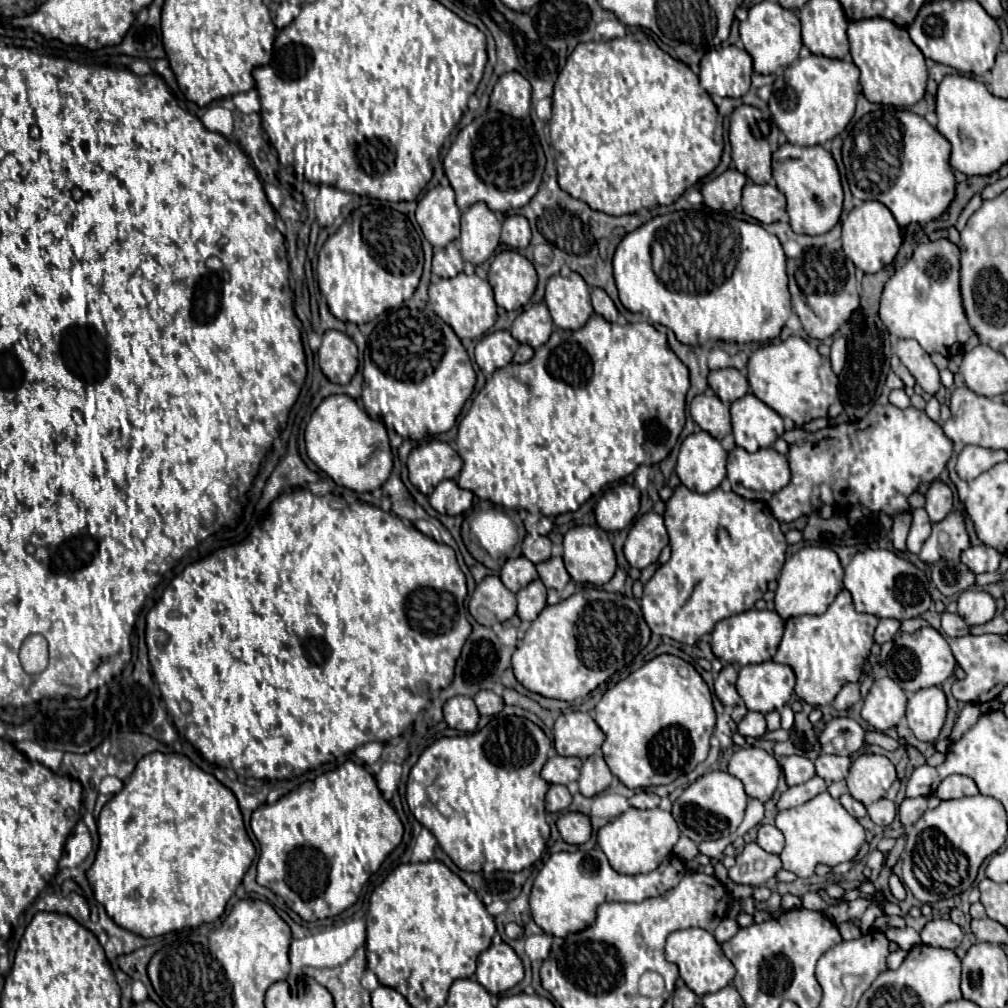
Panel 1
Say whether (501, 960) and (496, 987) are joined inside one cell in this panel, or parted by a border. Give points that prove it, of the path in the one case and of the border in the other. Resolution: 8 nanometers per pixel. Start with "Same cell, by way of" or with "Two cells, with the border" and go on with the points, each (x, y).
Same cell, by way of (494, 960), (495, 987)

